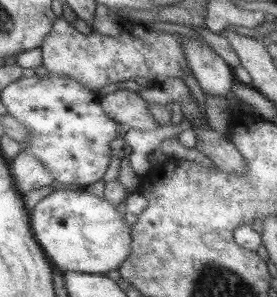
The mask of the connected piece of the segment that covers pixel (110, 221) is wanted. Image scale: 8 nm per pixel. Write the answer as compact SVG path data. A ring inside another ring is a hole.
M85 187L54 188L50 194L40 199L29 211L29 224L38 245L44 250L53 267L61 272L77 271L89 274L105 274L108 270L117 270L119 265L129 256L132 241L131 225L125 222L115 205L103 195L97 197Z

